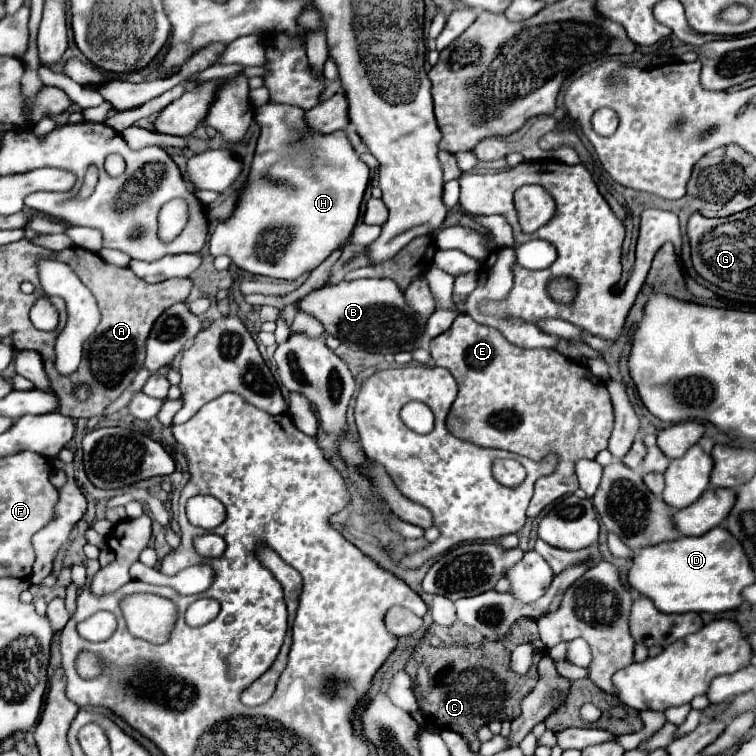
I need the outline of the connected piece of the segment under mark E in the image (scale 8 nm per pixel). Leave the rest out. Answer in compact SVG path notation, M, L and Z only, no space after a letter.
M458 315L448 331L434 337L430 343L432 359L438 367L448 369L458 381L460 393L450 409L448 431L458 439L470 439L480 447L506 449L528 459L540 459L548 453L558 453L558 467L552 475L542 477L534 485L534 497L528 507L528 517L536 517L554 499L574 493L578 489L578 479L574 473L574 463L578 459L594 459L602 449L608 447L608 437L614 423L612 403L606 383L590 373L586 365L580 365L556 349L522 349L508 343L500 331L472 321L470 315Z

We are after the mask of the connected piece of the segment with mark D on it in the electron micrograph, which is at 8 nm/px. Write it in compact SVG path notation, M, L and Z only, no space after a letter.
M714 527L700 537L680 537L640 549L632 557L628 583L642 597L650 597L662 613L722 613L742 603L740 591L754 583L754 571L740 541L734 541L726 529Z

